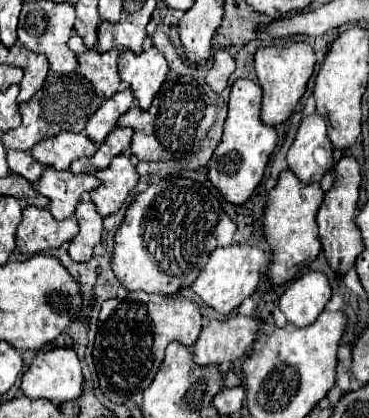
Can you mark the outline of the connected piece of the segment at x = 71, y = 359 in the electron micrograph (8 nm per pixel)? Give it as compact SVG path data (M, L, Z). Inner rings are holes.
M52 348L48 352L38 352L30 364L30 368L24 372L22 376L22 384L20 390L32 398L46 398L50 402L66 402L66 400L74 400L82 394L82 368L80 368L80 360L76 356L76 352L72 348Z

